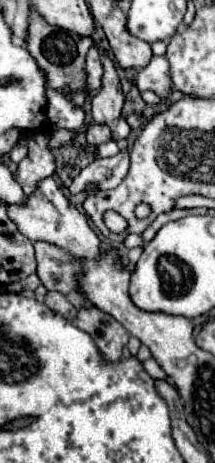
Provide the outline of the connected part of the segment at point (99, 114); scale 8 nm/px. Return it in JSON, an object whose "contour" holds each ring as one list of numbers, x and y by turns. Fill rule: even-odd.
{"contour":[[103,53,103,87,91,99,91,115,97,123,115,123,123,109,123,91,113,61]]}

